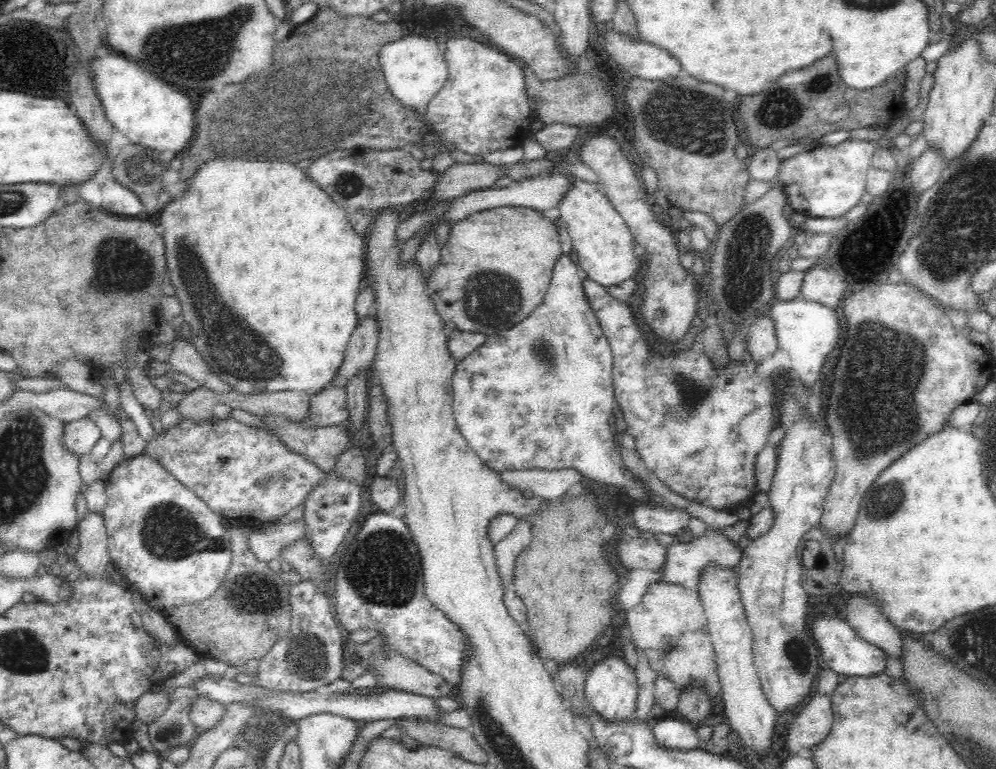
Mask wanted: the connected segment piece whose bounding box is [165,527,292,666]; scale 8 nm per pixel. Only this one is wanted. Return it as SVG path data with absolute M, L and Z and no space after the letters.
M229 528L233 561L230 563L224 582L209 598L196 604L182 605L165 613L166 622L176 628L176 636L194 649L200 658L216 659L230 666L245 665L252 658L260 660L291 629L291 584L286 583L280 572L268 567L248 550L249 531L245 528Z

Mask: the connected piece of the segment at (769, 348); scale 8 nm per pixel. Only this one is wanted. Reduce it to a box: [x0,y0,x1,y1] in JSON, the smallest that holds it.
[746,315,777,364]

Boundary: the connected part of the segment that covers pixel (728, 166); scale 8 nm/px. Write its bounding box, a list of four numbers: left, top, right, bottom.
[624,72,750,226]

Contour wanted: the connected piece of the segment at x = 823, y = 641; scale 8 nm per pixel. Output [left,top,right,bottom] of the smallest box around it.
[810,614,885,677]

